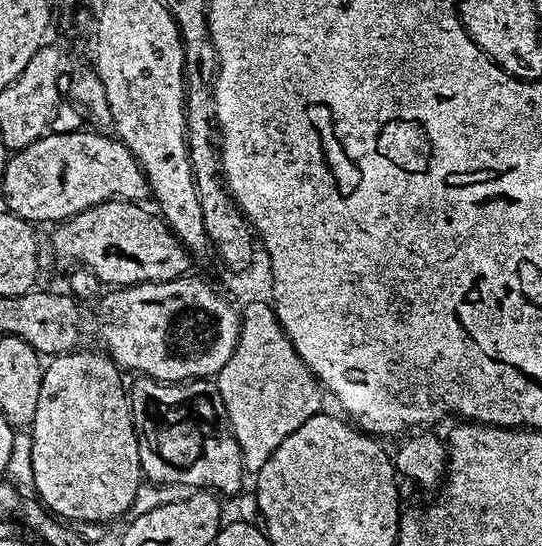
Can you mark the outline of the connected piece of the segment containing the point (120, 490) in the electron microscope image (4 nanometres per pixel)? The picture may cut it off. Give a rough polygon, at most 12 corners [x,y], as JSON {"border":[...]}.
{"border":[[69,350],[44,365],[34,493],[111,524],[145,478],[124,375]]}

